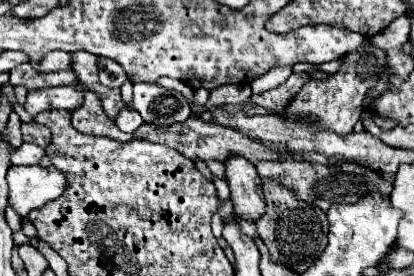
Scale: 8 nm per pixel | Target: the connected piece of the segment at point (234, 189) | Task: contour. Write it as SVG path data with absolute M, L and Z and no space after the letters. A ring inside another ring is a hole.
M226 160L226 176L230 200L234 202L234 214L252 222L262 218L266 212L266 200L256 168L246 164L246 160Z

